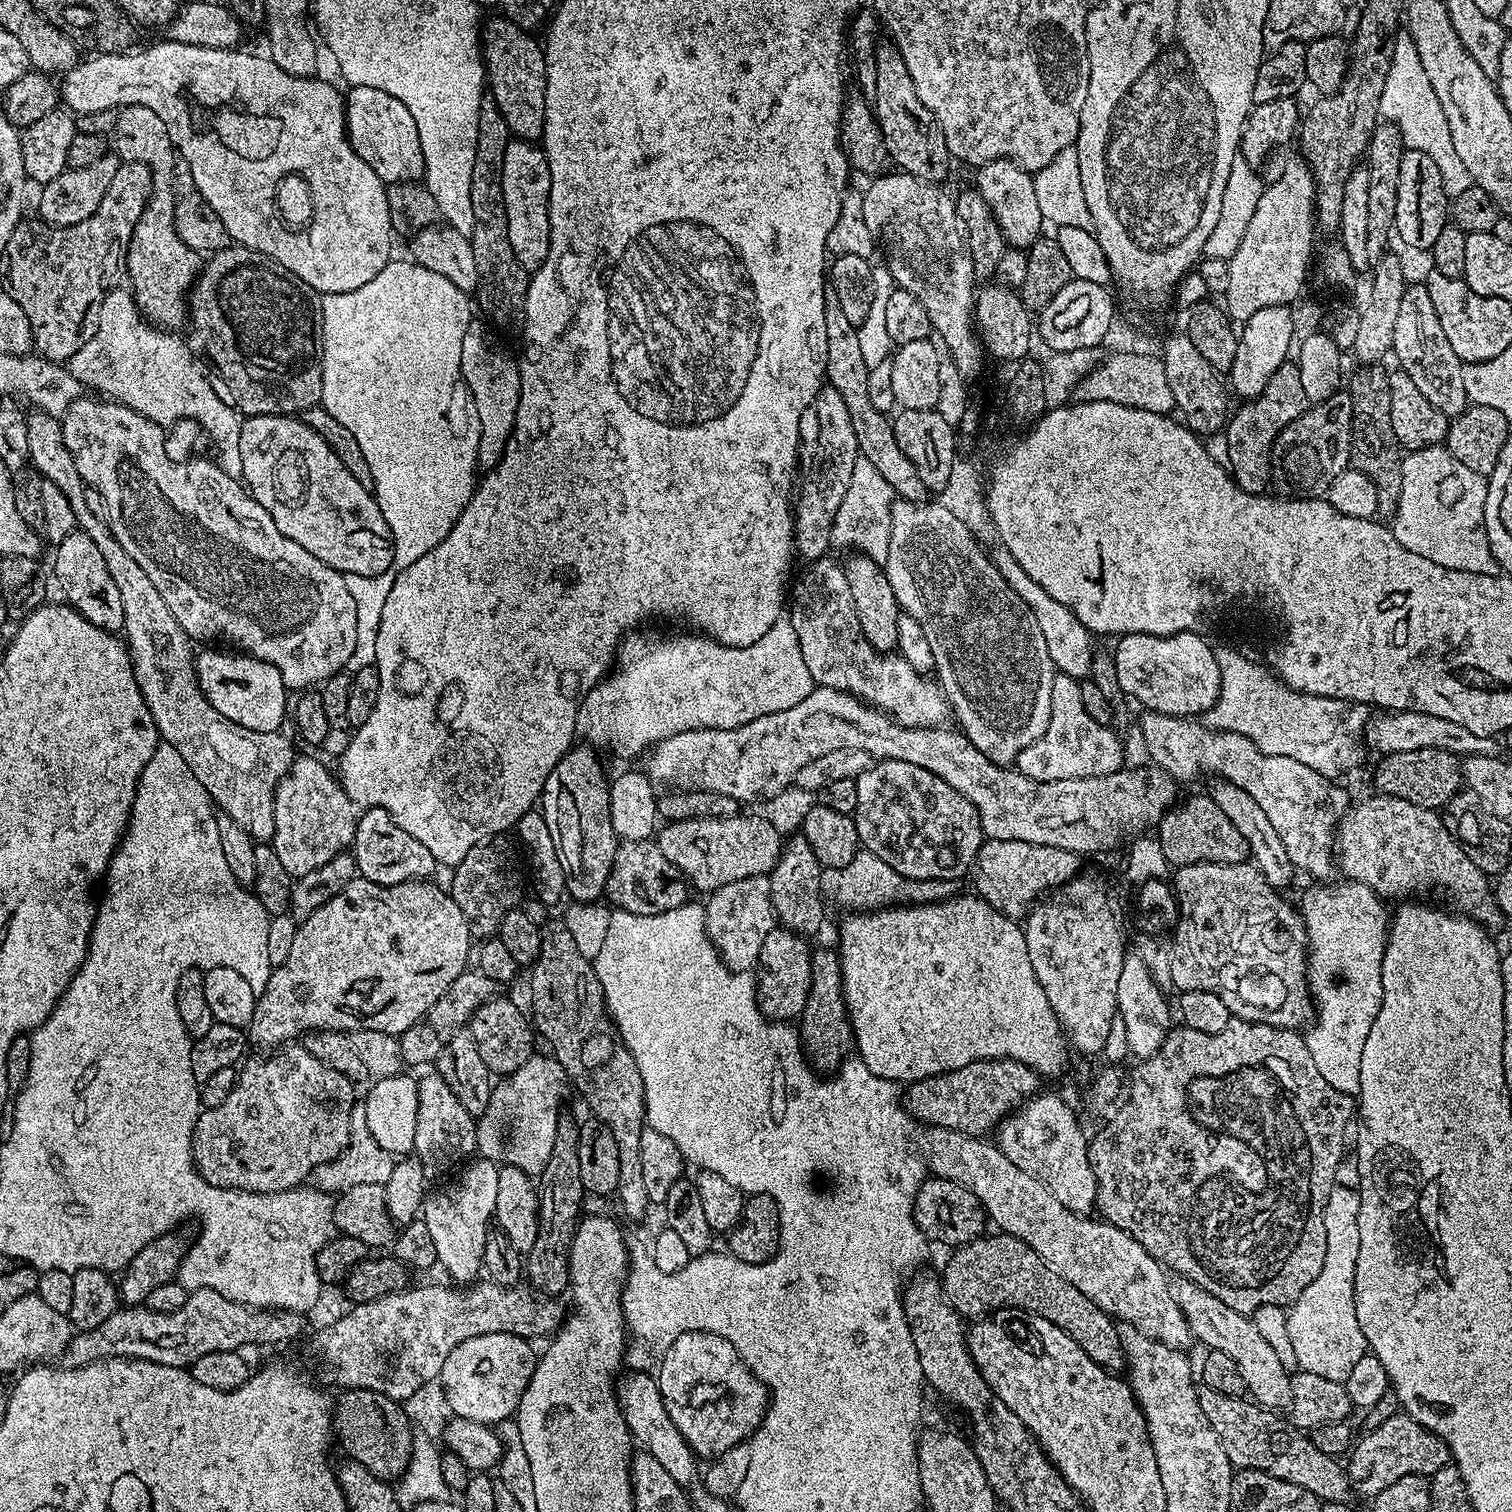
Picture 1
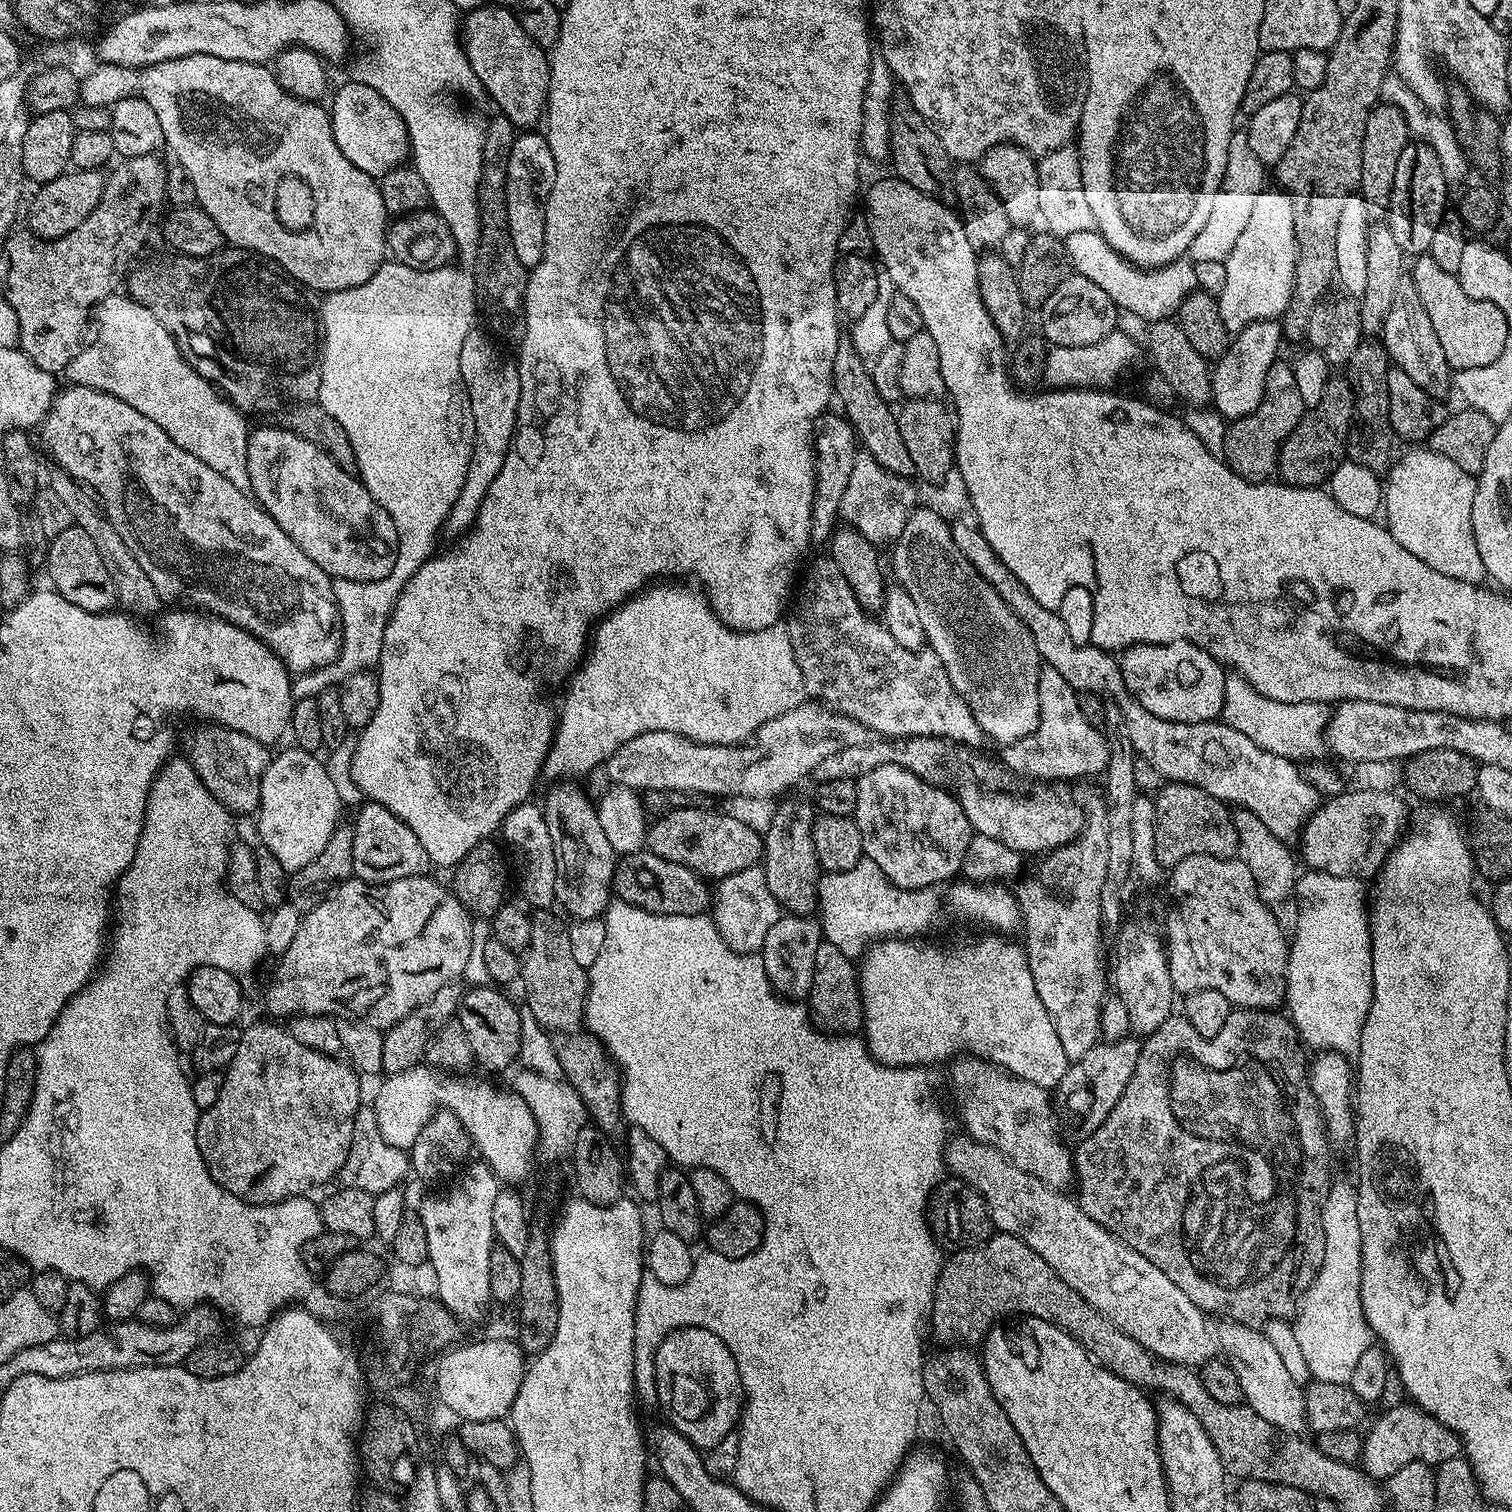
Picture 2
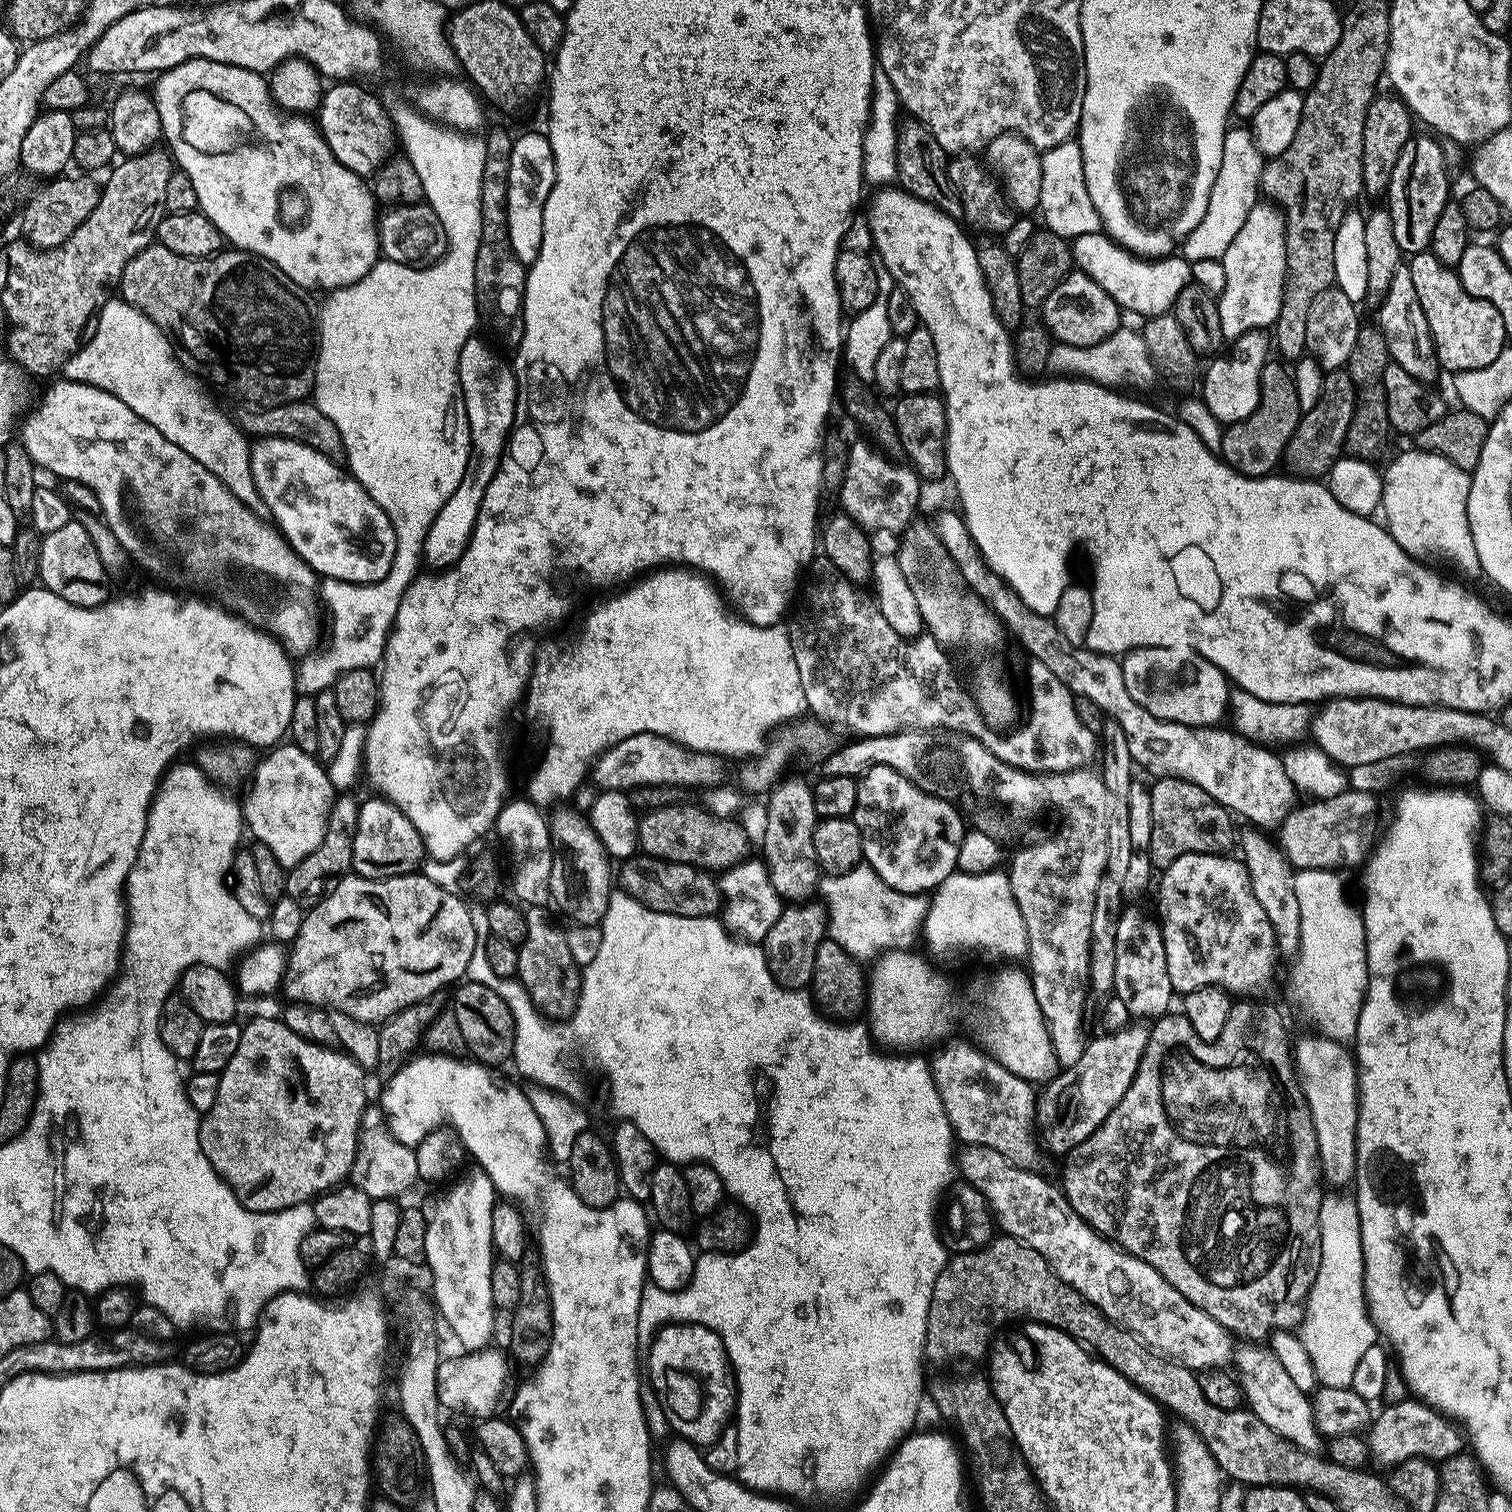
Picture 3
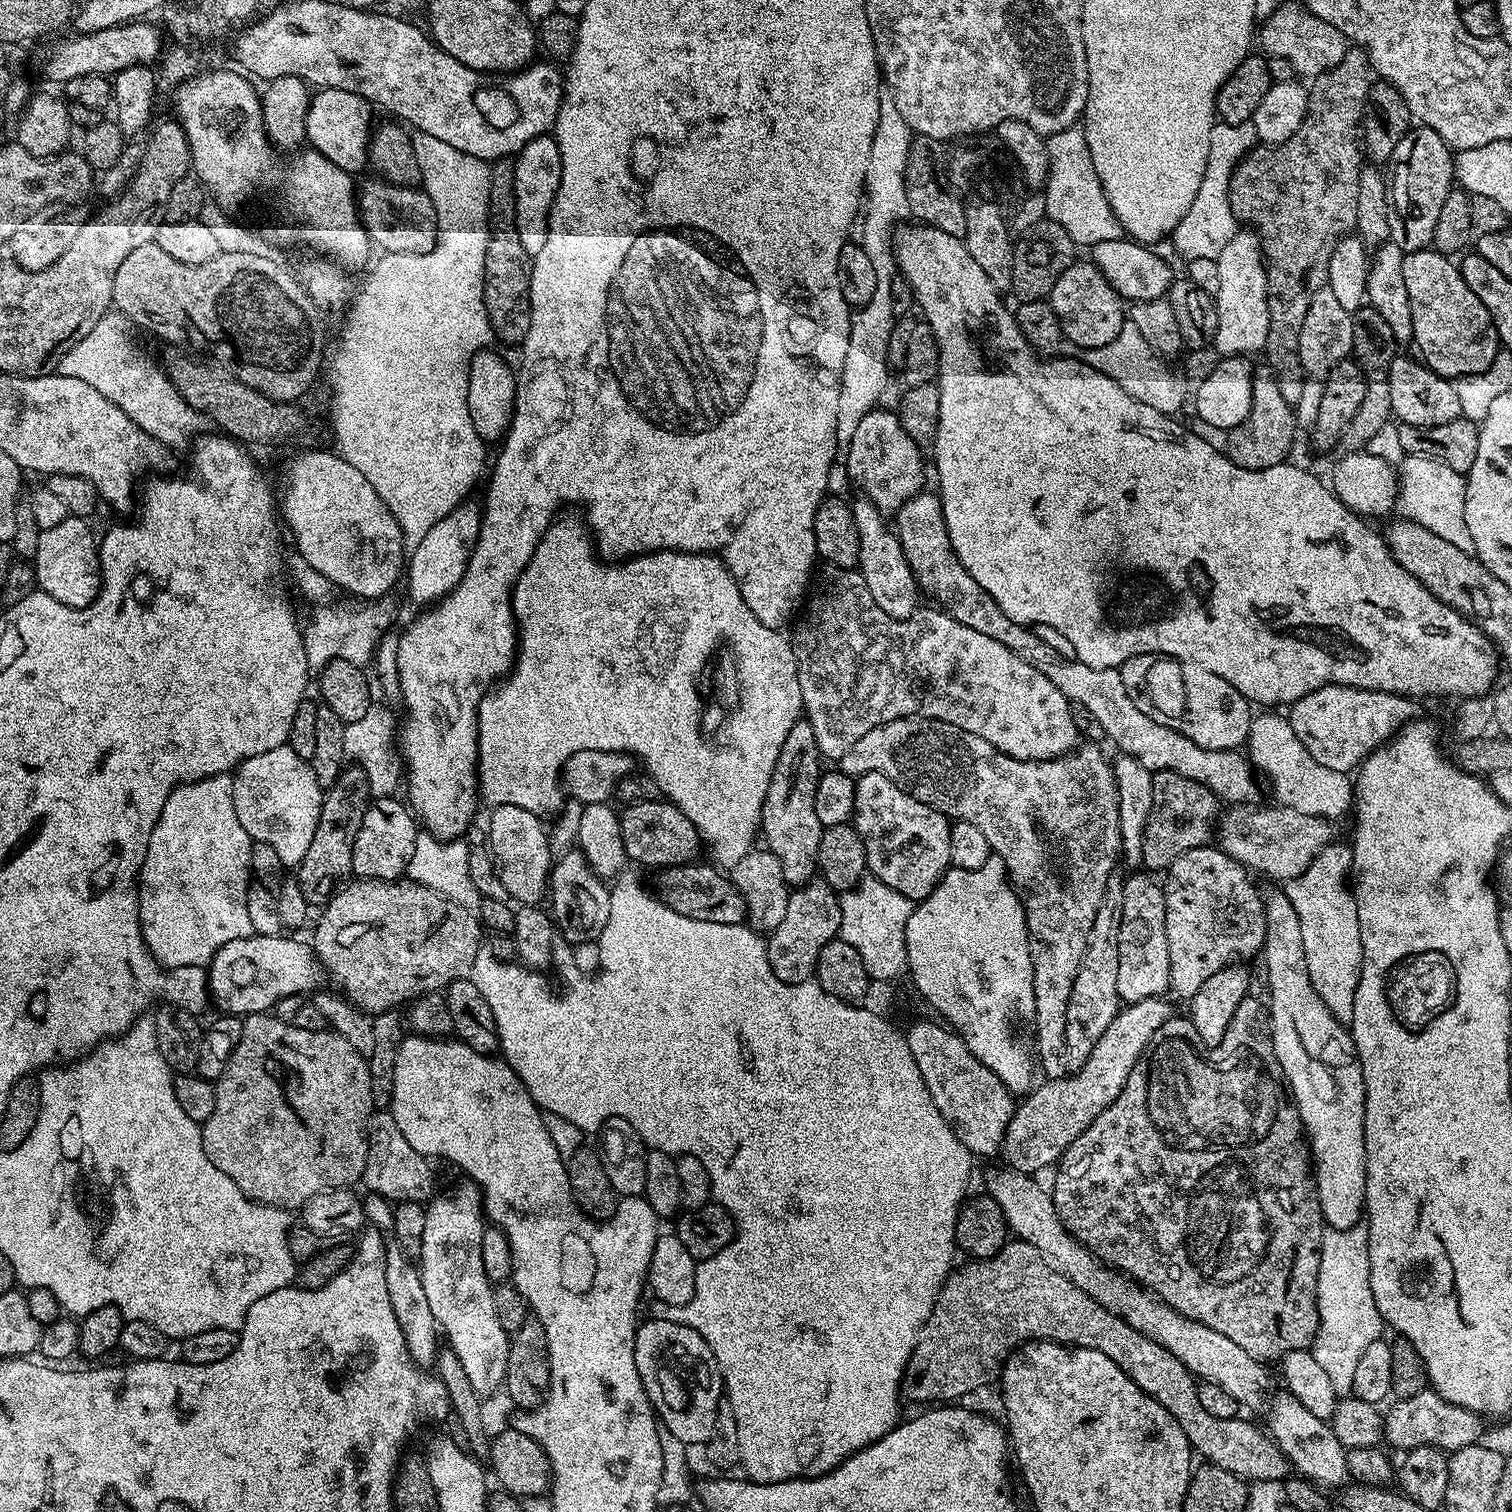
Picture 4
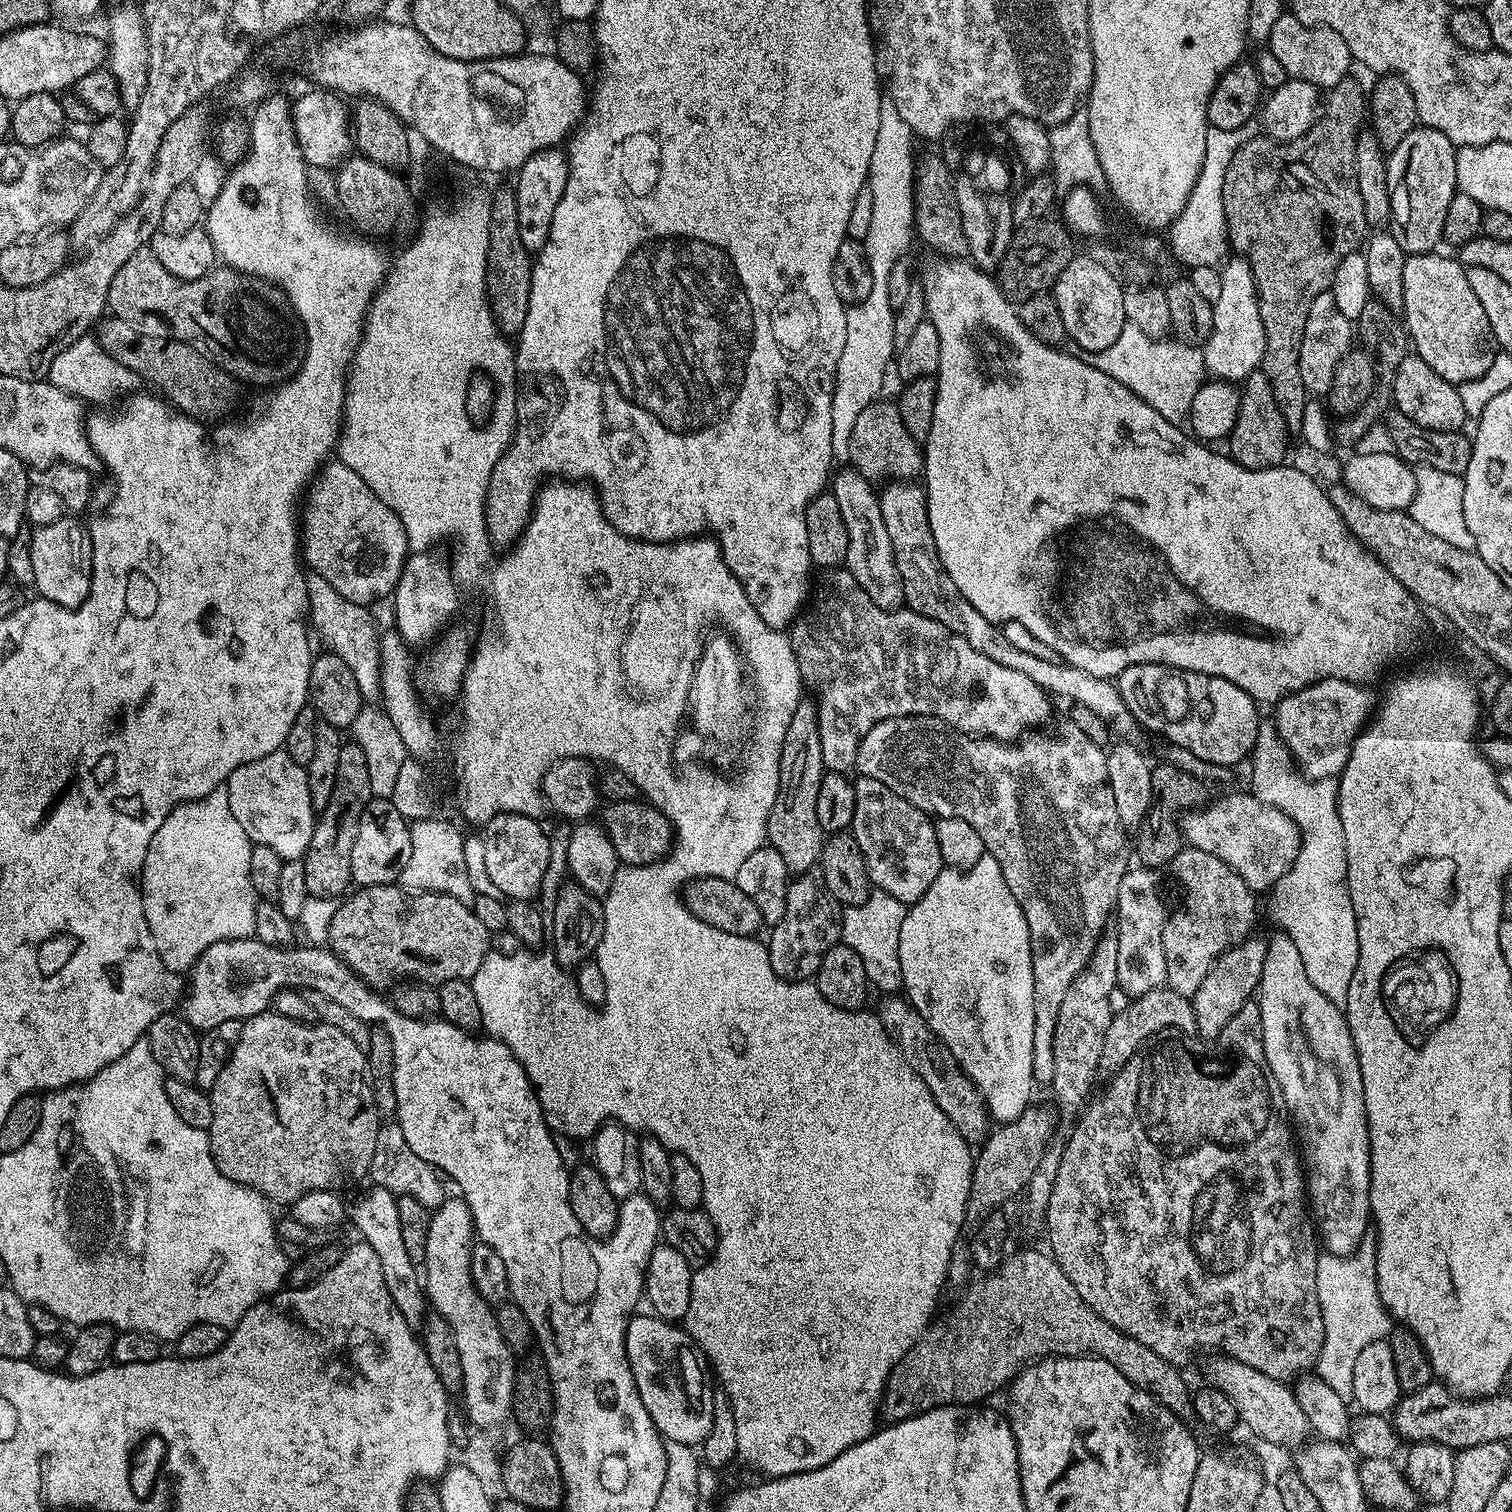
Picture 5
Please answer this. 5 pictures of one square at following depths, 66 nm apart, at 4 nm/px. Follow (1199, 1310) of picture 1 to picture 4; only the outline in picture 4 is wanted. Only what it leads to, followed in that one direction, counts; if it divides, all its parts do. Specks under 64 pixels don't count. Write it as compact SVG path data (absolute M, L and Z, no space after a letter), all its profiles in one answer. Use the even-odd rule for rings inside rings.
M1282 1394L1272 1404L1268 1412L1267 1431L1273 1441L1284 1452L1285 1458L1293 1469L1296 1468L1301 1477L1311 1480L1317 1488L1329 1490L1328 1488L1343 1489L1349 1483L1350 1477L1346 1466L1347 1451L1338 1442L1331 1423L1315 1417L1305 1406L1289 1394Z

